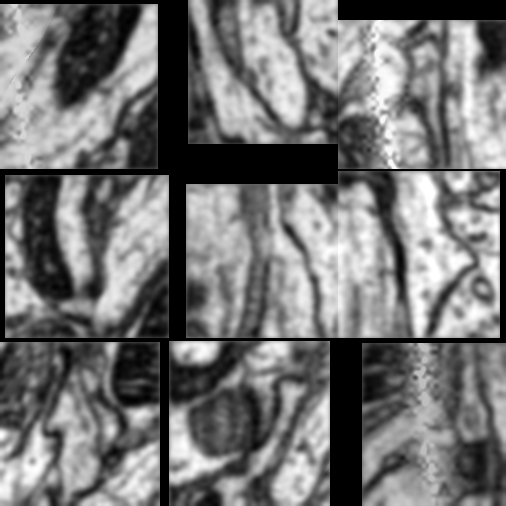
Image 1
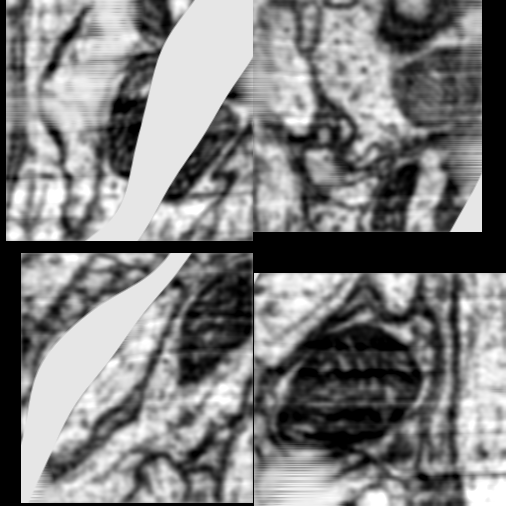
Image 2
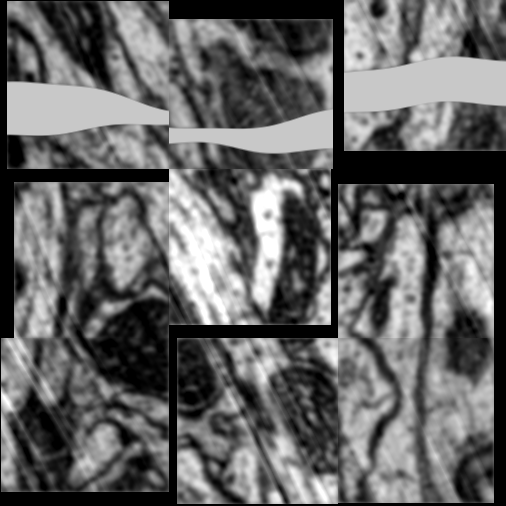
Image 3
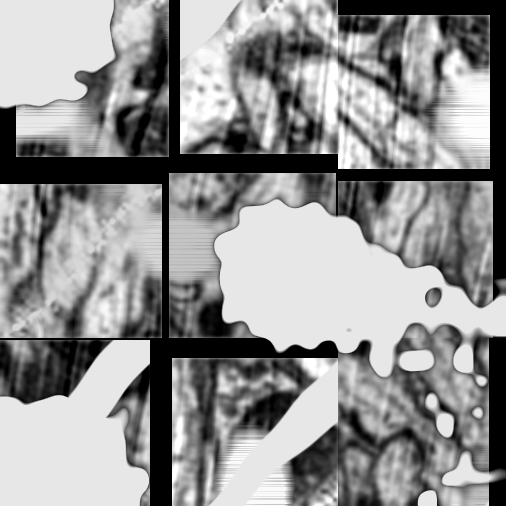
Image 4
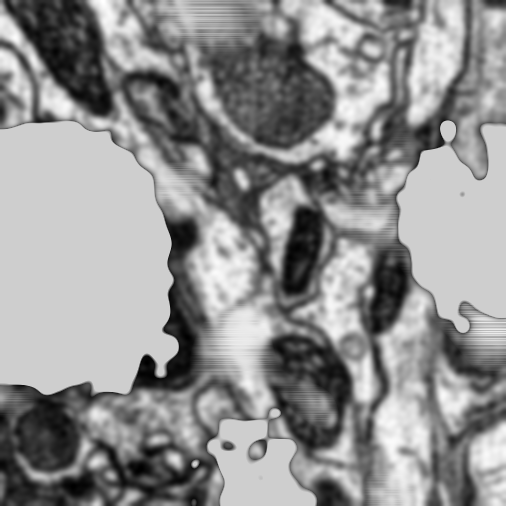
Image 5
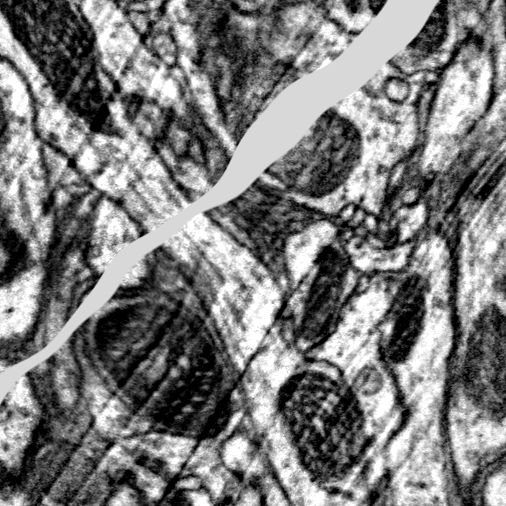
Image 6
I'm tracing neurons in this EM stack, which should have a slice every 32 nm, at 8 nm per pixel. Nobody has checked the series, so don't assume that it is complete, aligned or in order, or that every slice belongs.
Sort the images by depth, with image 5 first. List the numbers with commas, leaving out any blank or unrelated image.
5, 6, 3, 2, 1, 4

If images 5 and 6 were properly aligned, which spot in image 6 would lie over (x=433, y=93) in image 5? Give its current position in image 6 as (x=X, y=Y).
(x=453, y=132)

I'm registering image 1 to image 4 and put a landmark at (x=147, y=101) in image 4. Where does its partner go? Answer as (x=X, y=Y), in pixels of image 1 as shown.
(x=61, y=316)

